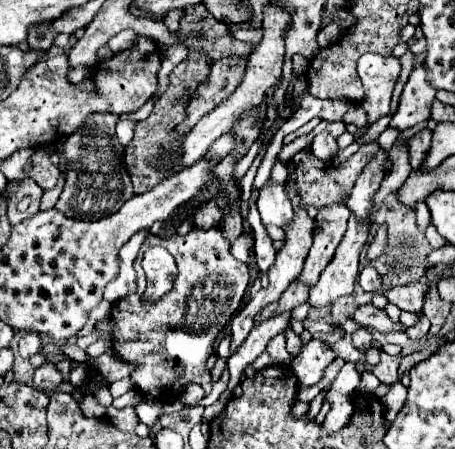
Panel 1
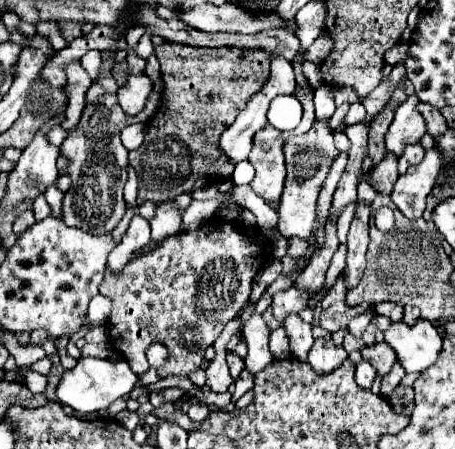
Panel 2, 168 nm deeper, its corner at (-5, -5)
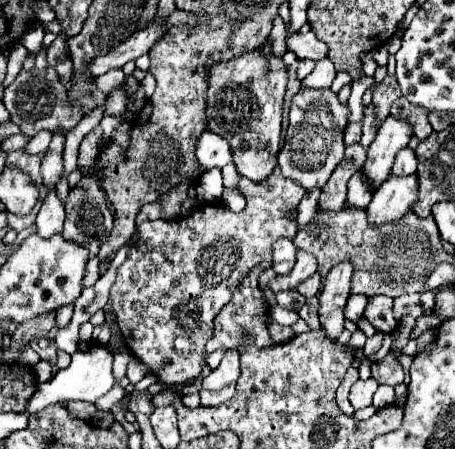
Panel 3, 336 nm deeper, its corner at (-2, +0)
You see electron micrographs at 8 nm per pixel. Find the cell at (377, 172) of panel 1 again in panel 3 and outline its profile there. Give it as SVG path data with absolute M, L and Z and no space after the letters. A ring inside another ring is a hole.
M344 260L336 264L324 278L324 288L320 294L320 324L330 340L338 340L344 330L344 306L350 296L350 282L354 274L354 264Z

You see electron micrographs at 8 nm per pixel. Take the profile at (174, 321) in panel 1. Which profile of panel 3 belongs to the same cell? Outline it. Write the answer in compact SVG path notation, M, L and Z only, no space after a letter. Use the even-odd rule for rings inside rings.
M278 168L262 186L240 178L240 192L246 198L246 208L240 214L226 210L224 204L208 204L194 210L190 216L178 220L146 220L138 226L140 242L130 250L128 258L116 272L116 282L110 290L110 306L116 314L118 328L130 348L130 352L150 368L164 384L182 384L202 372L204 346L212 334L212 320L232 300L244 276L264 260L272 260L272 244L280 238L294 238L298 224L286 218L290 206L298 206L302 200L302 186L290 182L278 174Z

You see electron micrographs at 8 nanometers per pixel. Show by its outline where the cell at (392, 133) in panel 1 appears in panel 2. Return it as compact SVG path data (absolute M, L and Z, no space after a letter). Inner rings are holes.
M387 153L387 157L381 159L381 163L373 165L371 175L369 175L369 183L379 195L389 195L397 177L399 177L399 173L397 173L397 157Z

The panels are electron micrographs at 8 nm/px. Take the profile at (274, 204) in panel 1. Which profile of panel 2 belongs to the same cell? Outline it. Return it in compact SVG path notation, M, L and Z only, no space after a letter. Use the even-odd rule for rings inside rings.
M271 123L253 135L253 149L249 163L255 167L251 181L253 191L265 201L279 203L285 183L285 159L283 159L283 135Z

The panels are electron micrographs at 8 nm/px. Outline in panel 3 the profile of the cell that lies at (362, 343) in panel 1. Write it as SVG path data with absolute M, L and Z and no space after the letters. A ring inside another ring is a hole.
M352 294L352 296L348 298L346 308L344 308L344 316L346 316L348 320L352 320L352 322L358 322L358 320L362 318L362 314L364 314L366 304L368 304L368 298L366 298L366 296L354 296L354 294Z

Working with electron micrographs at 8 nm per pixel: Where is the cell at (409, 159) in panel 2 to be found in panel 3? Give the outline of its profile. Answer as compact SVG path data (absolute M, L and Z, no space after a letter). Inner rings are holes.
M406 146L406 148L402 148L402 150L398 152L396 162L394 162L394 166L392 166L392 172L398 174L398 176L402 176L402 174L412 174L412 172L416 172L416 166L418 166L416 154L414 154L412 148Z

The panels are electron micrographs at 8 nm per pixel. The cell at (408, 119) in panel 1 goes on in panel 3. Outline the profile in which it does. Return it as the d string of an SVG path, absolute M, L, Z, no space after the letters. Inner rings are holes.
M394 116L386 118L386 122L378 128L362 168L364 176L372 182L374 188L378 188L390 176L394 158L398 150L408 146L412 138L412 130L414 126L410 122L404 122L402 118L394 118Z

